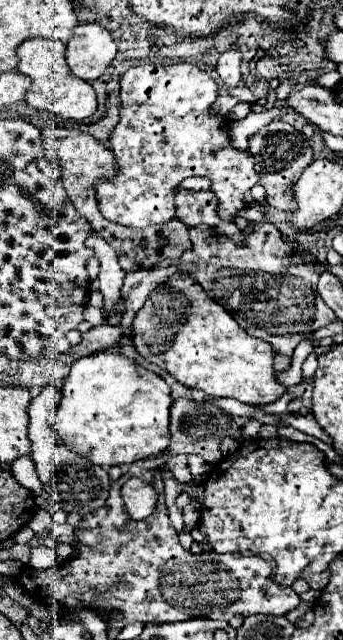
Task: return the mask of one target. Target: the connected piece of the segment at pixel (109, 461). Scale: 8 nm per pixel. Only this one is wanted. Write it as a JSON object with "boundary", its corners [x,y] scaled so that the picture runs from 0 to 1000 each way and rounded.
{"boundary":[[[289,548],[254,558],[230,558],[184,605],[184,623],[166,636],[160,670],[184,692],[248,711],[265,723],[294,730],[376,727],[405,717],[434,717],[475,708],[493,698],[493,639],[499,639],[493,602],[446,580],[423,577],[411,567],[335,555],[324,548]]]}

